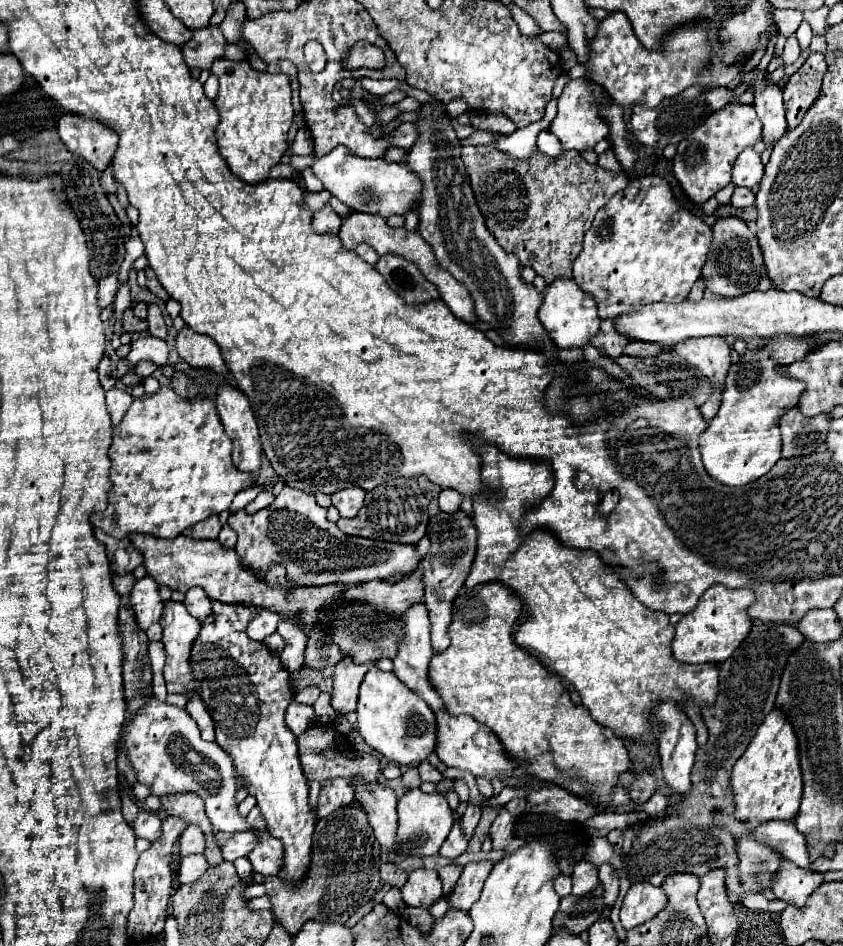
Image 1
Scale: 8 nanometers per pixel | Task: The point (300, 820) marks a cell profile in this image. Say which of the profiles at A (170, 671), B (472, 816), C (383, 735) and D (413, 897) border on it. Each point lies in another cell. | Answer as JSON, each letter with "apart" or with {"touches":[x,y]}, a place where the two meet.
{"A":{"touches":[190,660]},"B":"apart","C":"apart","D":"apart"}

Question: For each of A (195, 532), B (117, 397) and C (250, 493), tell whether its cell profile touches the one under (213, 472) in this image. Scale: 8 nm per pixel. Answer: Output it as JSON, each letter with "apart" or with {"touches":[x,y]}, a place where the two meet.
{"A":{"touches":[199,521]},"B":{"touches":[124,414]},"C":{"touches":[238,492]}}

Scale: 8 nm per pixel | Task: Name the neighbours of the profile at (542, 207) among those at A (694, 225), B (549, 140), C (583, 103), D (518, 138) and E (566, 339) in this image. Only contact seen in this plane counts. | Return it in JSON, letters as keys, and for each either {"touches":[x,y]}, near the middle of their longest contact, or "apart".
{"A":{"touches":[591,225]},"B":{"touches":[548,154]},"C":{"touches":[572,149]},"D":{"touches":[509,155]},"E":{"touches":[558,278]}}

